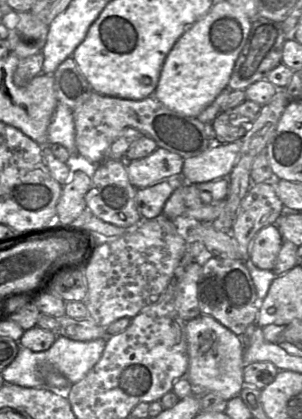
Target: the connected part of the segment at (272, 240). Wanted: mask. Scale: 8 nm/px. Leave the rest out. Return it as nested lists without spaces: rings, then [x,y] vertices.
[[[275,224],[260,229],[255,235],[249,253],[250,263],[263,270],[274,270],[284,239]]]

